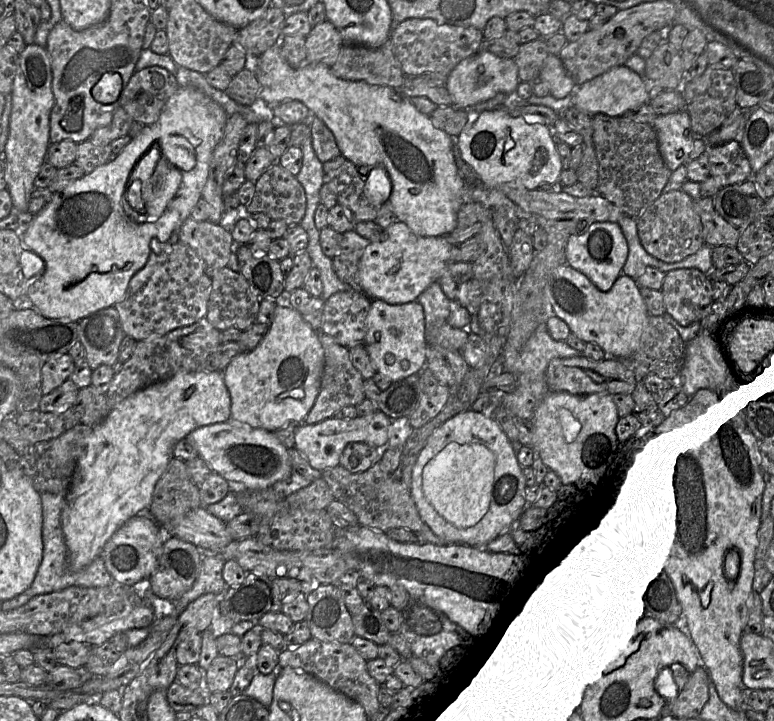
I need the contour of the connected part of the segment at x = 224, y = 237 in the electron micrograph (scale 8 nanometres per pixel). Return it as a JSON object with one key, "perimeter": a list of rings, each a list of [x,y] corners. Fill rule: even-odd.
{"perimeter":[[[191,217],[178,230],[178,239],[204,261],[210,276],[227,266],[236,246],[228,227],[209,220],[196,221]]]}

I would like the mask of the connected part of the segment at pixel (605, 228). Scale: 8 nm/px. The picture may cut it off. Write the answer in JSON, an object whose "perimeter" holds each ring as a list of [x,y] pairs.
{"perimeter":[[[595,222],[584,233],[570,236],[565,254],[568,265],[583,273],[600,291],[607,292],[622,274],[628,257],[628,245],[618,223]]]}

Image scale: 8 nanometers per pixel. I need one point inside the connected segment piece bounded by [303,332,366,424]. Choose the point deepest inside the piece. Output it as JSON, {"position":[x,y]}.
{"position":[342,385]}

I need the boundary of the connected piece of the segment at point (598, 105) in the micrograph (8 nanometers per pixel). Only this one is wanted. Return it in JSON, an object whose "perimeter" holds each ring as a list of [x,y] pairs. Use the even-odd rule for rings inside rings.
{"perimeter":[[[616,66],[576,87],[572,105],[589,116],[603,114],[610,117],[621,117],[625,112],[636,110],[649,103],[647,83],[646,78],[640,77],[627,67]]]}

